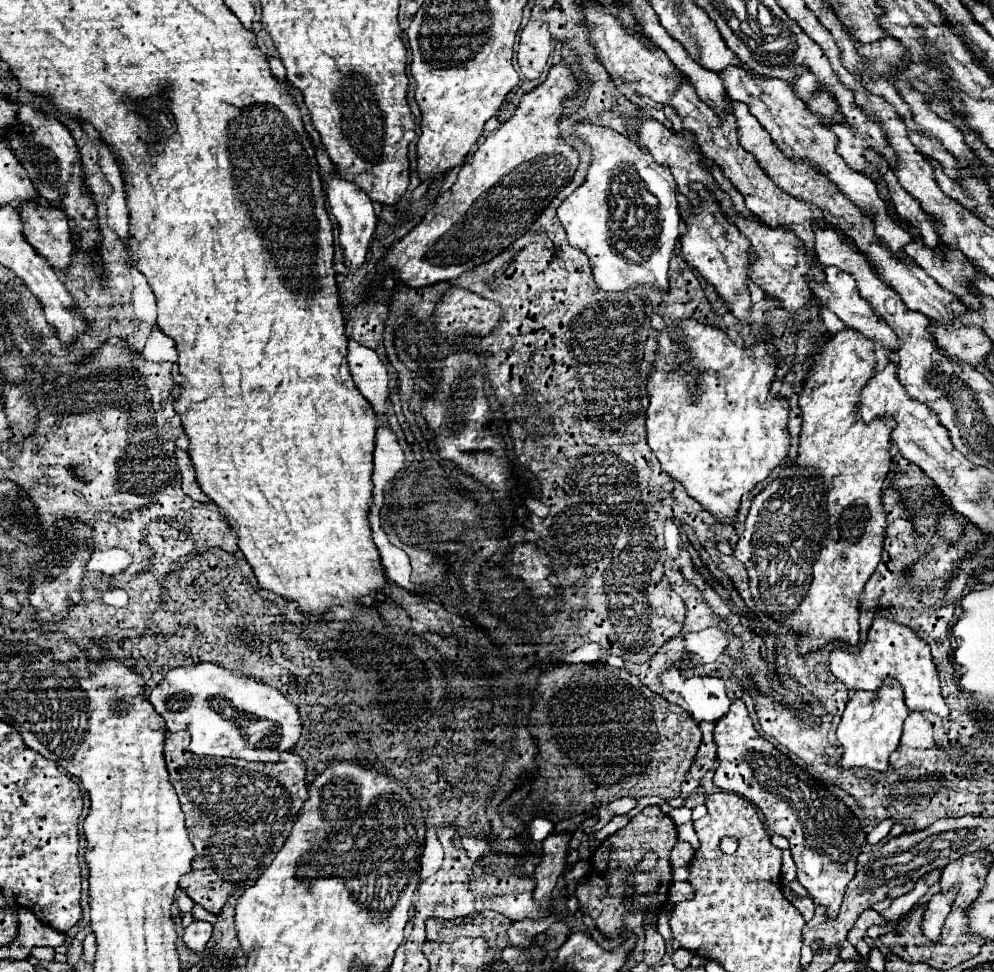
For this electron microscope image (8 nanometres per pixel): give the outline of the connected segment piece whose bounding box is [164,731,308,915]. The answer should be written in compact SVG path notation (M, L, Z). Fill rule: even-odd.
M166 731L164 741L164 759L170 773L170 783L174 785L182 811L186 815L186 829L190 839L196 847L196 857L192 861L192 871L182 875L180 887L188 893L188 897L202 905L208 913L218 915L224 903L242 889L242 885L252 885L258 875L274 861L276 853L282 849L284 841L290 835L294 819L300 815L302 803L308 799L308 789L304 783L304 761L286 751L278 763L258 763L258 761L244 761L244 759L210 759L198 757L188 751L190 735L186 731L170 733Z

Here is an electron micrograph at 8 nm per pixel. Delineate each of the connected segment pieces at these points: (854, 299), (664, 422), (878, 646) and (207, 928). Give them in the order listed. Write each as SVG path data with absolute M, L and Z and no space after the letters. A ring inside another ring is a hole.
M826 267L824 273L832 293L826 303L828 309L834 311L846 327L860 331L868 339L878 339L878 343L890 347L890 351L896 351L896 333L886 323L882 323L878 315L874 315L872 307L858 295L854 279L838 267Z
M646 307L646 313L648 317L652 319L652 327L656 331L660 331L660 351L658 351L658 359L656 359L656 365L654 365L654 371L650 373L650 379L648 379L648 393L650 393L650 407L646 411L646 437L650 439L650 449L654 451L654 455L658 457L662 469L678 483L682 483L682 487L686 489L686 493L696 499L714 519L716 523L722 523L722 525L730 525L734 523L736 515L738 515L738 507L740 507L740 499L742 495L746 495L748 491L752 491L760 481L764 481L780 463L784 463L786 455L788 455L788 447L790 447L790 437L786 433L786 421L788 421L788 403L778 399L778 397L772 397L770 399L770 385L772 385L772 379L774 379L774 369L776 369L776 361L774 361L774 349L772 345L764 345L764 343L756 343L754 347L746 349L746 347L736 347L730 337L726 335L726 331L718 329L718 327L708 327L708 325L702 325L702 323L696 323L696 321L684 321L680 323L680 329L682 329L682 339L686 339L688 343L688 351L682 349L682 341L674 337L674 333L670 333L670 329L666 327L666 323L662 321L660 315L652 313L652 307ZM690 387L696 387L694 391L690 391Z
M882 615L874 619L868 631L868 641L860 653L844 653L842 649L834 649L830 653L830 671L850 691L878 691L884 679L896 679L904 689L906 707L910 711L932 711L934 715L950 717L946 701L940 695L938 671L932 663L930 647L918 639L910 627L888 621Z
M192 921L186 929L184 929L184 943L194 951L194 953L200 953L204 951L208 939L212 937L212 925L208 921Z

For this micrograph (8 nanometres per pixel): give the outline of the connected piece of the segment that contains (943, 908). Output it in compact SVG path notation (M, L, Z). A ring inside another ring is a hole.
M956 889L948 891L948 893L944 893L944 895L934 895L934 897L930 899L928 909L926 909L926 913L924 913L924 921L922 921L922 925L926 925L926 927L922 927L922 931L928 935L928 939L938 941L940 925L944 923L946 915L950 913L950 905L952 905L952 901L954 901L954 893L956 893Z

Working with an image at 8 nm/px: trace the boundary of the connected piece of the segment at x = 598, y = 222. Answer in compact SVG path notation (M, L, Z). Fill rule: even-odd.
M590 121L572 125L572 135L582 139L592 149L592 163L586 181L570 193L558 207L558 219L566 229L568 243L584 251L590 259L596 289L600 291L630 291L636 287L652 287L662 293L668 291L668 261L678 241L680 213L676 203L676 183L666 167L660 167L646 155L632 139L618 131Z

